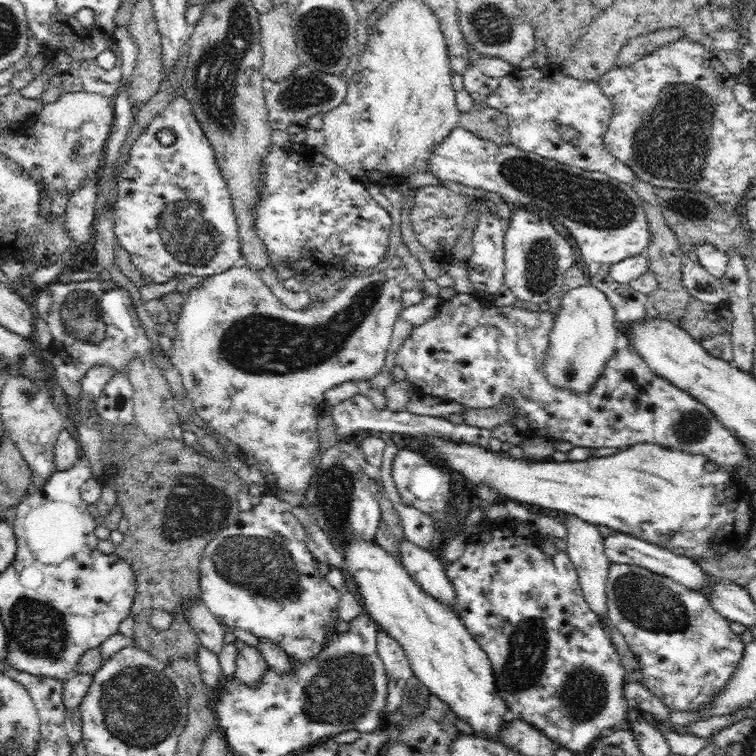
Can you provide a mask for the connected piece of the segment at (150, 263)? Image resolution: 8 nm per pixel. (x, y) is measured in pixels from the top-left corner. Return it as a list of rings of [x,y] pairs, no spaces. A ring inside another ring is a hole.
[[[177,95],[144,129],[144,133],[132,144],[126,164],[120,168],[114,222],[117,244],[128,251],[132,264],[141,274],[150,276],[154,283],[162,284],[186,273],[208,277],[226,272],[242,256],[237,217],[214,149],[196,121],[192,105],[185,95]],[[164,128],[176,133],[177,140],[171,146],[162,146],[158,140],[157,134]]]

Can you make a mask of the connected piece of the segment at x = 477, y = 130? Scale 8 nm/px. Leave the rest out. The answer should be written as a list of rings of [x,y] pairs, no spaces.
[[[485,107],[461,113],[458,126],[499,146],[511,143],[507,117],[496,108]]]

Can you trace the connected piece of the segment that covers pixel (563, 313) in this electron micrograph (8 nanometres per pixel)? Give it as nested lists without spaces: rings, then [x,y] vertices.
[[[592,284],[565,291],[561,308],[555,314],[550,331],[550,356],[544,363],[544,374],[550,384],[576,392],[588,392],[604,374],[604,366],[622,347],[614,307],[607,296]]]

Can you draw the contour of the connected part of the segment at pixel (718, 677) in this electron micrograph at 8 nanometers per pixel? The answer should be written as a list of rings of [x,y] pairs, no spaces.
[[[615,563],[609,567],[606,595],[607,619],[624,636],[639,660],[643,686],[652,695],[674,711],[695,711],[716,702],[716,696],[728,686],[730,677],[737,671],[745,644],[731,630],[731,622],[716,612],[706,596],[646,568]]]

